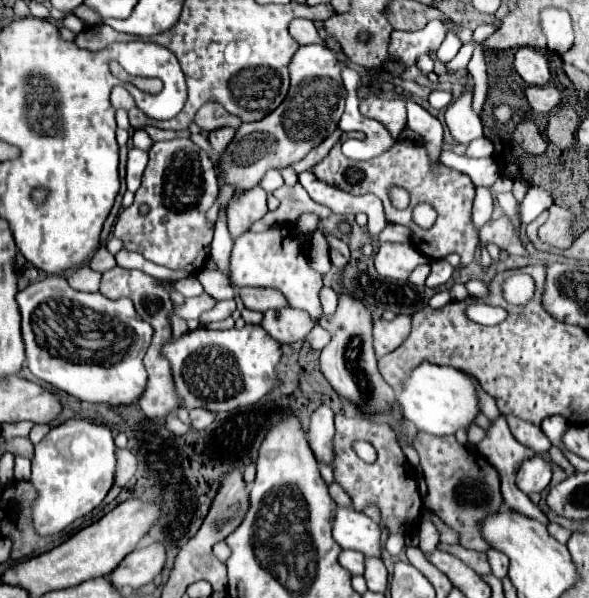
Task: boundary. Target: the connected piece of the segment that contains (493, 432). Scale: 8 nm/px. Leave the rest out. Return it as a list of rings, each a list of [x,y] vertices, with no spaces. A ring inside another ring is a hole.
[[[499,417],[497,421],[493,421],[493,425],[487,429],[487,437],[477,445],[477,451],[481,453],[481,457],[485,457],[485,459],[497,469],[497,473],[499,473],[499,477],[501,477],[501,493],[503,493],[505,505],[507,505],[509,509],[521,511],[523,515],[529,515],[529,517],[533,517],[533,519],[537,519],[537,521],[541,521],[541,523],[547,525],[547,517],[543,515],[543,511],[541,511],[535,503],[531,503],[531,499],[529,499],[523,491],[519,491],[517,485],[515,485],[515,471],[521,467],[521,463],[523,463],[525,459],[535,457],[535,451],[523,447],[521,443],[517,443],[517,439],[513,439],[513,435],[511,435],[511,431],[509,431],[509,427],[507,427],[505,417]]]

